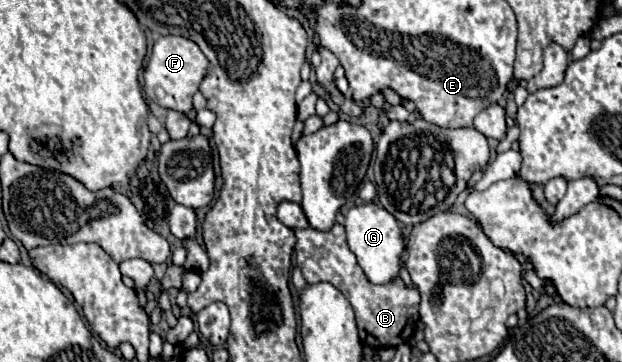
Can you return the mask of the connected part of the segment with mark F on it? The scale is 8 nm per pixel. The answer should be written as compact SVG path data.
M162 36L154 42L152 56L144 68L144 92L158 106L188 114L192 110L192 96L206 74L208 60L196 42L182 36Z

